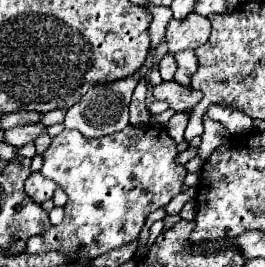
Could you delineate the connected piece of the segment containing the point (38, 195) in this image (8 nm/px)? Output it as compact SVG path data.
M36 172L36 174L32 174L32 176L26 180L24 192L26 192L34 202L42 204L42 202L46 202L46 200L52 198L54 188L56 188L56 184L54 184L52 180L46 180L44 176L40 176L40 174Z

